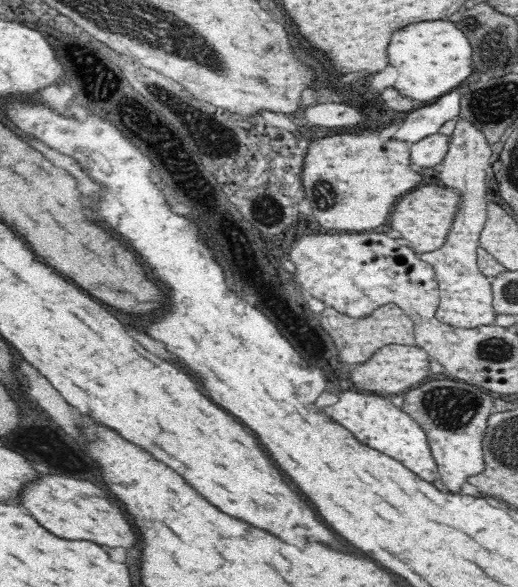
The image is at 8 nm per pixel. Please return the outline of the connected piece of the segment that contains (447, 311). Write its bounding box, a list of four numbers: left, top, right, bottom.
[421,118,497,328]

